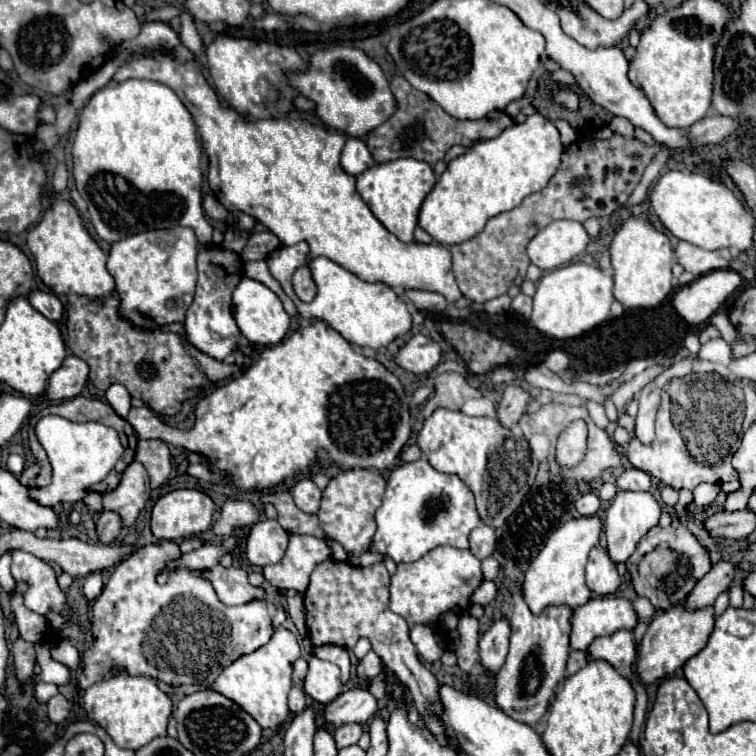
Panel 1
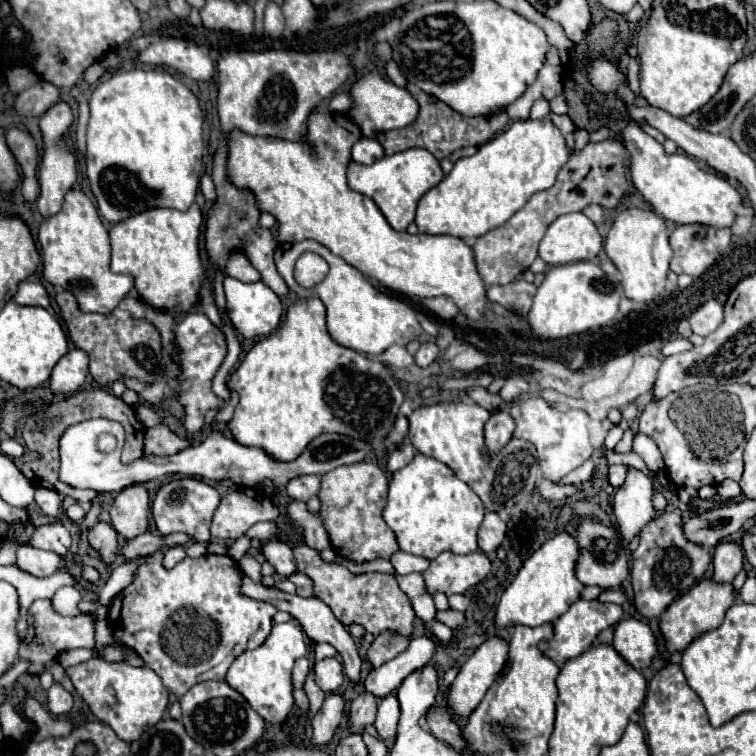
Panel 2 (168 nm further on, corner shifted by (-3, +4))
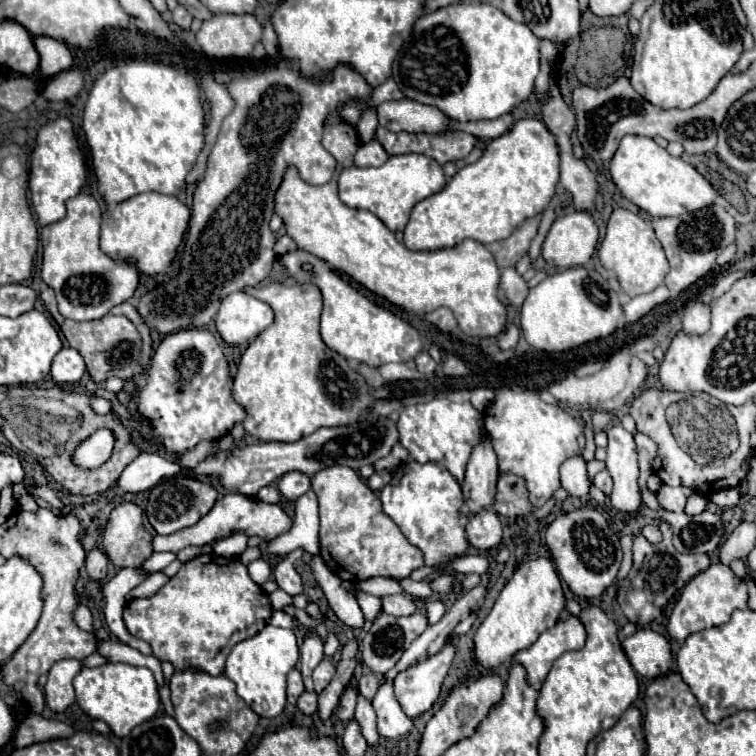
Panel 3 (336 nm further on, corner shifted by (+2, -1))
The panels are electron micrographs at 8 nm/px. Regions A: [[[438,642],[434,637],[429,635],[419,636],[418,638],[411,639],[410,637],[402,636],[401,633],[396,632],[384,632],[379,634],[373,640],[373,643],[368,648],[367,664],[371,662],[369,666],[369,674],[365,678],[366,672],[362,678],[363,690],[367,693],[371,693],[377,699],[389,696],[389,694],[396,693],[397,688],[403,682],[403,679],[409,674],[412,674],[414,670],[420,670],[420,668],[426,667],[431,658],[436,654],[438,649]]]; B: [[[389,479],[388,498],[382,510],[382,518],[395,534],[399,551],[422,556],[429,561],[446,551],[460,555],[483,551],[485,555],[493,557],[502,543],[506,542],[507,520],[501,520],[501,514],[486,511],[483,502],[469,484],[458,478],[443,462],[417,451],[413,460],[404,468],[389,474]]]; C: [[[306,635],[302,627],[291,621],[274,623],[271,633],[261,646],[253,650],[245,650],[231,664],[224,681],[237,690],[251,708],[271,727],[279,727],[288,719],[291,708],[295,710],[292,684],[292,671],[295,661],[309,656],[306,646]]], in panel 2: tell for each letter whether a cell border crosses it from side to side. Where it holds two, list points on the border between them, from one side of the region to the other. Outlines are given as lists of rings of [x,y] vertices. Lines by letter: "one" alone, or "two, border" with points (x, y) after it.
A: two, border (410, 638), (409, 643), (400, 653), (376, 668), (369, 668)
B: two, border (486, 511), (476, 534), (476, 542), (480, 550)
C: one

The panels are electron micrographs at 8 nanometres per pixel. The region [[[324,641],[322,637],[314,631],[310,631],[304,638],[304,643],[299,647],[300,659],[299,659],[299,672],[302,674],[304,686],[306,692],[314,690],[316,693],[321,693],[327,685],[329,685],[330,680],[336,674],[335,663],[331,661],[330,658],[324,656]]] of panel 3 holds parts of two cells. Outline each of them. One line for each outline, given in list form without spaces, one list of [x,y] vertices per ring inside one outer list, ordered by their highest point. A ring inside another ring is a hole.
[[[310,631],[304,638],[304,643],[299,647],[299,672],[302,674],[306,692],[313,690],[312,672],[314,668],[324,659],[324,641],[314,631]]]
[[[324,656],[324,659],[318,663],[312,672],[313,690],[320,694],[329,685],[330,680],[332,680],[335,674],[335,663],[330,658]]]

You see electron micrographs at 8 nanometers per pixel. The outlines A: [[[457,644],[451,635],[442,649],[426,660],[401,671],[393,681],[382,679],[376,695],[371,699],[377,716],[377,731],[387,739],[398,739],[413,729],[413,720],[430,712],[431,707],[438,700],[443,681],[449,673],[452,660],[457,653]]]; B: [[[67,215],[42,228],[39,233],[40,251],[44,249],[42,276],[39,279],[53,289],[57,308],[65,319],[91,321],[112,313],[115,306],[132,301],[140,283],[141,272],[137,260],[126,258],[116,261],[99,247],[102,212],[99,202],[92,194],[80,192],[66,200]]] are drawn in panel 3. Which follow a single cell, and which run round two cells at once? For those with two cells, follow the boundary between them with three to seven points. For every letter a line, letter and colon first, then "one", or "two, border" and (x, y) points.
A: two, border (393, 681), (392, 687), (395, 699), (401, 709), (412, 720)
B: one

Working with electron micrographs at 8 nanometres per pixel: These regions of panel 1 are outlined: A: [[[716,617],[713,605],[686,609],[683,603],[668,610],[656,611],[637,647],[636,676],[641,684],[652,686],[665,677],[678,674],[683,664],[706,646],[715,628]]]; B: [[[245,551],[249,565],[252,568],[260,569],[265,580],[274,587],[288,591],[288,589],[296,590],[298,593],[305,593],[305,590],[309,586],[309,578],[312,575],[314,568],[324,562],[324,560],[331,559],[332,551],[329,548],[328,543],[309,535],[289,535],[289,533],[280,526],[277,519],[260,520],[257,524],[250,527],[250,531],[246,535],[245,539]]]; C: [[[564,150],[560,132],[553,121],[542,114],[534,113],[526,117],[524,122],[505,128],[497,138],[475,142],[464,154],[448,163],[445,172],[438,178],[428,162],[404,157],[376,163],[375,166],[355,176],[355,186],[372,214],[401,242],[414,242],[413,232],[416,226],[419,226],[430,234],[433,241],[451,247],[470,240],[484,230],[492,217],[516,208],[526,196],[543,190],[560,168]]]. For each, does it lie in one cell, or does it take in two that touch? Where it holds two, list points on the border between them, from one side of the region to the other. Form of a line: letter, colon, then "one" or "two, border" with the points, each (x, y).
A: one
B: two, border (289, 535), (285, 554), (279, 561), (258, 568)
C: two, border (438, 178), (419, 205), (417, 214), (418, 225)

